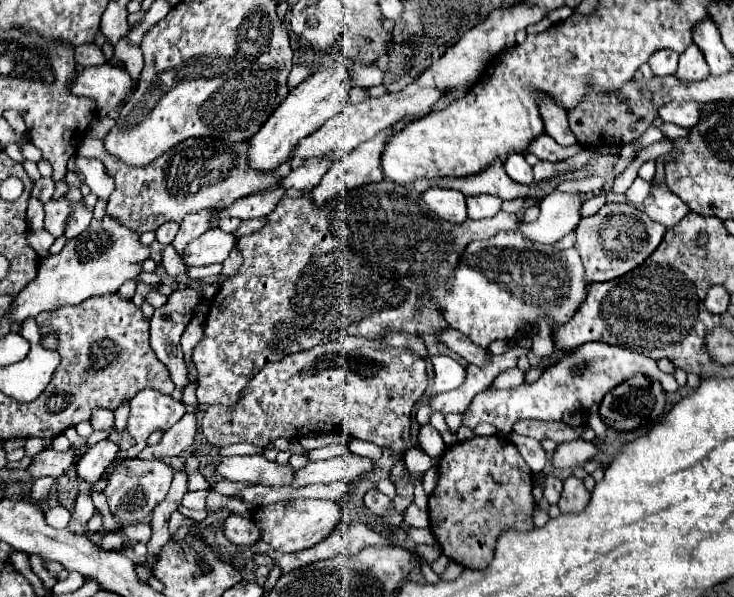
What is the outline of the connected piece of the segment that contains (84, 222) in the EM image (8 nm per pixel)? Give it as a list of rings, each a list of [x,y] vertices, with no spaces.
[[[78,201],[76,205],[74,205],[74,209],[72,209],[72,213],[70,213],[70,217],[68,217],[68,225],[66,225],[66,231],[64,231],[64,235],[66,235],[66,239],[72,239],[72,237],[78,237],[88,225],[90,225],[90,221],[92,221],[92,209],[86,209],[84,207],[84,203],[82,201]]]

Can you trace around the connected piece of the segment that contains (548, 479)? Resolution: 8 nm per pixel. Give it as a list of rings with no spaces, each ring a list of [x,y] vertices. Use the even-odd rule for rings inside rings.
[[[546,475],[546,477],[544,477],[544,481],[542,481],[542,483],[538,483],[538,485],[542,487],[544,497],[548,499],[548,503],[550,503],[550,505],[554,505],[554,503],[558,503],[558,501],[560,501],[562,481],[560,481],[558,477],[554,477],[554,475]]]

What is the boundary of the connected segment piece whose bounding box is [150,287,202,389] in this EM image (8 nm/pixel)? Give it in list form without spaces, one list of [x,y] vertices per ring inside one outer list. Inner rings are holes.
[[[184,289],[184,291],[174,291],[168,299],[168,303],[160,309],[154,311],[152,319],[150,319],[150,345],[152,345],[152,351],[156,353],[156,357],[166,365],[168,373],[170,373],[170,379],[174,381],[176,389],[184,389],[188,385],[188,369],[186,369],[186,363],[184,363],[184,355],[182,355],[182,347],[180,347],[180,337],[186,329],[186,325],[190,323],[192,319],[192,311],[194,307],[200,303],[202,295],[196,291],[196,289]]]

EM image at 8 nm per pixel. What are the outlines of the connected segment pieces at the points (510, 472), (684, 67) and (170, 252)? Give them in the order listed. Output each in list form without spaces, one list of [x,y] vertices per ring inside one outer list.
[[[498,435],[456,443],[442,453],[438,473],[440,481],[428,501],[430,527],[448,559],[468,569],[486,569],[502,531],[534,529],[534,475],[514,443]]]
[[[690,45],[690,47],[680,55],[676,77],[678,77],[680,81],[692,83],[692,81],[702,81],[702,79],[706,79],[708,75],[710,75],[710,71],[708,71],[708,65],[706,65],[706,59],[704,59],[702,51],[700,51],[696,45]]]
[[[171,245],[164,249],[163,260],[167,274],[173,279],[179,274],[186,273],[183,261],[179,258],[175,249]]]

